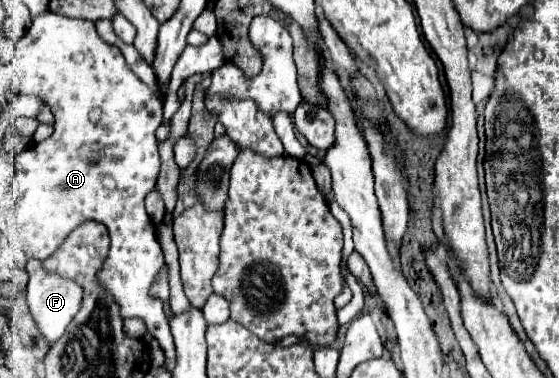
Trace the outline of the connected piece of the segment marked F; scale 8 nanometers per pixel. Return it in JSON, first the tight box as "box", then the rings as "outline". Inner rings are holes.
{"box":[27,259,81,343],"outline":[[[29,259],[27,263],[27,271],[29,271],[29,285],[27,285],[27,305],[29,311],[41,331],[41,335],[53,343],[57,341],[63,331],[67,329],[67,325],[71,323],[71,319],[75,317],[75,313],[79,311],[79,303],[81,303],[81,287],[75,281],[63,279],[59,275],[51,275],[41,267],[39,259]]]}

